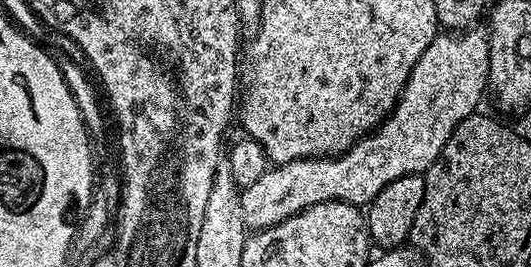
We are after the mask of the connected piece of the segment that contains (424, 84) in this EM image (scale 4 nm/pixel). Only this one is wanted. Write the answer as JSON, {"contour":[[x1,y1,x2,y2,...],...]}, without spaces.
{"contour":[[474,27,464,31,441,31,437,38,419,55,419,63,411,71,395,107,389,116,371,133,360,137,345,153,338,153,336,157,308,157,292,161,286,165,273,165,266,169,255,183,241,189,241,202,245,210,245,225,248,230,260,231,278,225,307,207,315,203,328,201,346,201,348,205,368,207,387,187,387,183,395,183,408,173,424,174,425,170,439,159,447,139,471,114,478,112,481,96,486,95,489,83,488,71,488,39,489,34,484,28]]}

